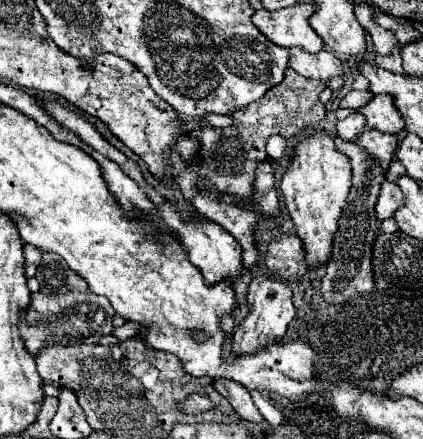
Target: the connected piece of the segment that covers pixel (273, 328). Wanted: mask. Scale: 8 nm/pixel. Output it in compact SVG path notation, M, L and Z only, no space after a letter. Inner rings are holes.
M264 273L254 275L252 281L250 281L248 307L250 307L250 311L248 311L246 319L236 327L234 337L232 337L232 351L238 353L238 355L252 353L252 351L256 351L258 347L262 347L262 345L266 345L270 341L282 339L286 329L288 329L288 323L296 315L294 305L292 305L292 291L290 291L290 287L286 283L274 279L274 277L264 275Z

